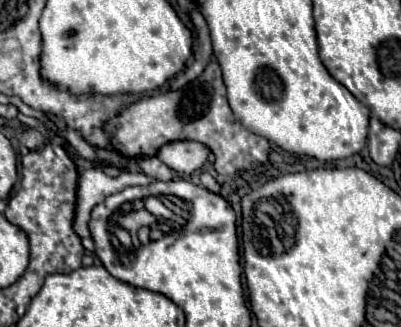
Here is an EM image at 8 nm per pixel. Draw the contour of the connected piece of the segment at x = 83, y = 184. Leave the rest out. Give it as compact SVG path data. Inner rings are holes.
M80 170L78 174L78 198L76 198L76 216L74 216L74 232L80 238L88 238L88 220L90 210L100 204L106 196L120 192L126 186L136 184L152 184L154 178L142 172L122 172L118 178L106 176L102 170Z

